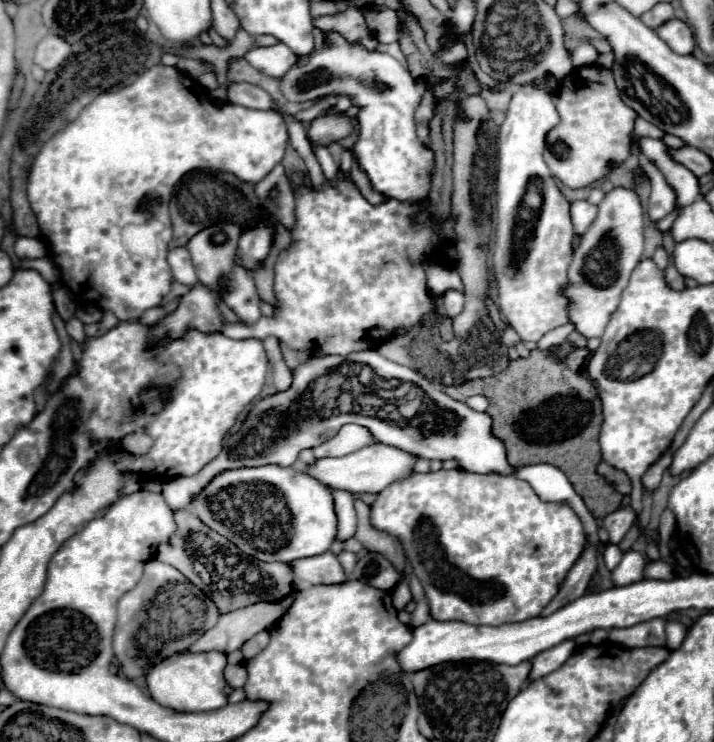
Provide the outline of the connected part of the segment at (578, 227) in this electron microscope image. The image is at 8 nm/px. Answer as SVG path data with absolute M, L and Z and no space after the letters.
M576 200L576 202L570 204L572 224L574 224L574 232L578 236L582 236L590 228L590 224L596 218L596 210L598 210L598 206L594 206L594 204L586 202L586 200Z

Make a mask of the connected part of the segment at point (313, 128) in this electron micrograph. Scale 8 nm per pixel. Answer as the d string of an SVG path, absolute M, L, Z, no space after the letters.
M330 108L324 116L314 118L310 122L310 128L306 130L306 138L312 146L312 152L316 152L318 148L328 148L334 142L352 136L354 130L356 126L346 112L338 108Z

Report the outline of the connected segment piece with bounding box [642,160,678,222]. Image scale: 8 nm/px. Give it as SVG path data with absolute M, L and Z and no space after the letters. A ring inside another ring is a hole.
M648 160L642 162L642 166L646 168L650 182L652 182L652 194L650 194L650 208L648 214L654 222L662 220L666 214L674 212L678 208L678 198L674 188L668 184L668 180L664 178L664 174Z

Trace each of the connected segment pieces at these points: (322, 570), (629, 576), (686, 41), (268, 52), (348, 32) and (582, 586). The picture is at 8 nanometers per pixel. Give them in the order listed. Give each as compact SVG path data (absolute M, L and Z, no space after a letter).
M324 552L318 556L310 556L310 558L300 558L300 560L290 562L288 566L294 578L298 578L300 582L306 582L306 586L334 584L334 582L348 580L338 558L332 552Z
M634 550L634 556L630 556L628 562L622 562L622 572L612 572L612 580L616 586L628 586L640 582L644 578L644 568L646 568L644 556Z
M668 20L656 28L656 34L676 52L676 54L690 54L696 46L694 32L684 20Z
M276 44L270 48L254 48L245 55L245 58L254 68L274 78L284 76L298 60L298 56L286 44Z
M348 6L344 12L338 12L338 14L332 14L332 16L314 18L314 26L320 28L320 32L324 36L338 32L348 42L356 42L356 40L370 36L362 8L358 8L358 6Z
M588 544L586 550L582 552L582 556L578 558L578 562L570 568L570 572L566 574L558 594L550 600L550 604L542 610L542 616L550 616L556 610L560 610L562 606L574 602L576 598L584 596L588 590L588 582L592 578L592 574L596 572L596 554L602 548L602 544Z

